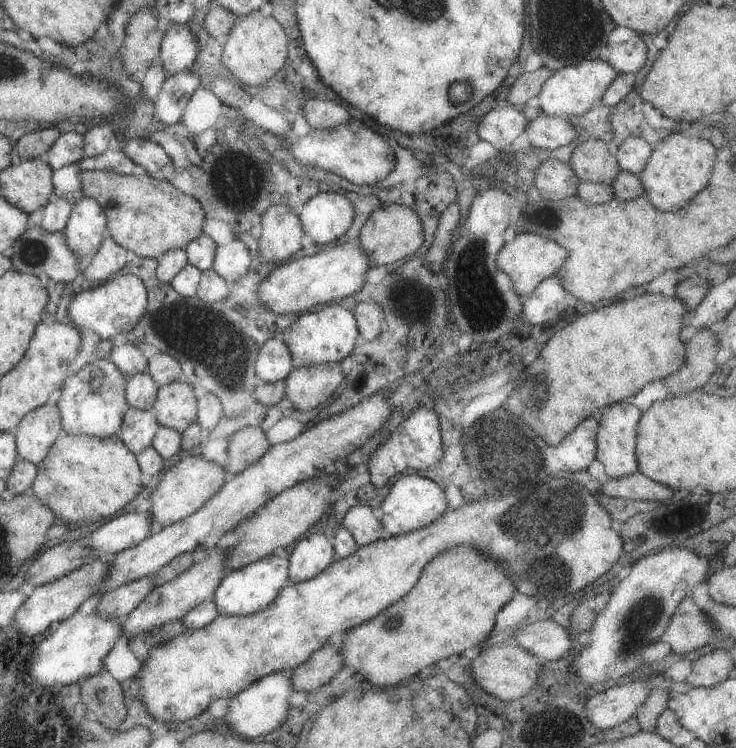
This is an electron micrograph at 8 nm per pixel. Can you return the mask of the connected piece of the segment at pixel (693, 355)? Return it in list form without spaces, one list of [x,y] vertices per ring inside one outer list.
[[[708,328],[698,330],[687,339],[683,364],[663,379],[663,384],[669,388],[668,396],[678,396],[700,389],[717,370],[715,354],[718,350],[717,340]]]

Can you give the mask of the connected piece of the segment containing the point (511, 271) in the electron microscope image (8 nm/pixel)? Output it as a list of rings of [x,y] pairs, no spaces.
[[[522,232],[516,234],[509,242],[501,246],[501,250],[495,257],[495,268],[509,276],[515,294],[523,298],[529,295],[542,280],[555,275],[557,268],[565,260],[565,254],[567,252],[561,246],[555,244],[553,240],[543,238],[539,234]]]

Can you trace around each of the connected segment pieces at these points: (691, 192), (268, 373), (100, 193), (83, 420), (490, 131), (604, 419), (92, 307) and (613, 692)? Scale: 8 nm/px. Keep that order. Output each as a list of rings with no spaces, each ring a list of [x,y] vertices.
[[[669,133],[657,148],[651,150],[645,166],[638,174],[620,170],[611,182],[612,196],[627,201],[645,195],[647,202],[660,211],[673,211],[685,205],[705,185],[710,176],[717,142],[699,137],[685,137],[680,133]]]
[[[280,337],[267,339],[257,351],[255,374],[262,383],[283,380],[292,369],[289,351]]]
[[[109,171],[77,172],[77,178],[81,182],[81,196],[95,200],[107,218],[104,238],[111,238],[137,257],[157,259],[168,250],[184,250],[188,242],[201,234],[205,220],[201,204],[169,181]]]
[[[106,358],[78,365],[60,386],[59,400],[55,404],[63,434],[97,438],[113,436],[129,407],[124,398],[126,379]]]
[[[514,106],[491,109],[480,118],[476,134],[498,151],[511,147],[511,142],[526,130],[527,120]]]
[[[623,403],[612,404],[601,410],[597,432],[595,433],[594,458],[603,466],[605,478],[623,478],[636,472],[635,442],[636,426],[641,416],[641,411],[635,406]]]
[[[133,274],[115,275],[95,288],[85,289],[73,296],[67,306],[67,318],[82,330],[91,330],[101,339],[129,332],[145,312],[147,295],[143,282]]]
[[[639,678],[593,693],[585,702],[585,718],[599,730],[614,727],[636,714],[645,693],[646,687]]]

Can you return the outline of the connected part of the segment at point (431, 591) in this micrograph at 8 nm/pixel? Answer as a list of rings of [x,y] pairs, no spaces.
[[[457,546],[432,558],[407,594],[395,600],[393,604],[389,604],[387,608],[383,608],[379,616],[367,620],[363,626],[349,629],[338,646],[325,644],[305,662],[292,669],[289,676],[291,688],[311,693],[329,682],[343,666],[353,668],[355,674],[365,678],[375,688],[389,688],[415,676],[421,668],[431,666],[441,658],[447,658],[451,654],[461,654],[471,646],[482,646],[483,640],[489,636],[493,628],[495,614],[499,612],[501,606],[505,606],[513,598],[515,588],[499,568],[495,568],[487,560],[481,560],[479,556],[481,554],[471,546]]]

